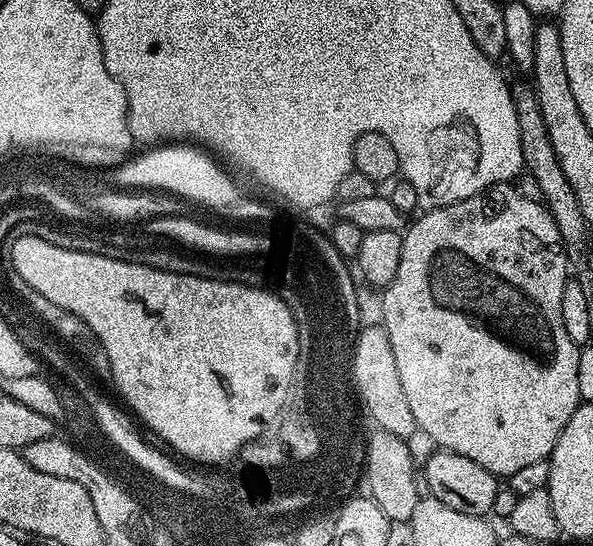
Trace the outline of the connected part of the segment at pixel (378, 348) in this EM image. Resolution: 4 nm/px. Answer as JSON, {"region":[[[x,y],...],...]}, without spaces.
{"region":[[[366,326],[356,338],[351,379],[357,386],[354,387],[355,393],[362,399],[362,405],[370,410],[371,417],[387,433],[408,440],[409,434],[418,430],[417,422],[411,413],[411,405],[407,405],[403,385],[399,382],[399,369],[395,369],[395,352],[391,350],[391,341],[387,337],[384,326],[376,326]]]}

